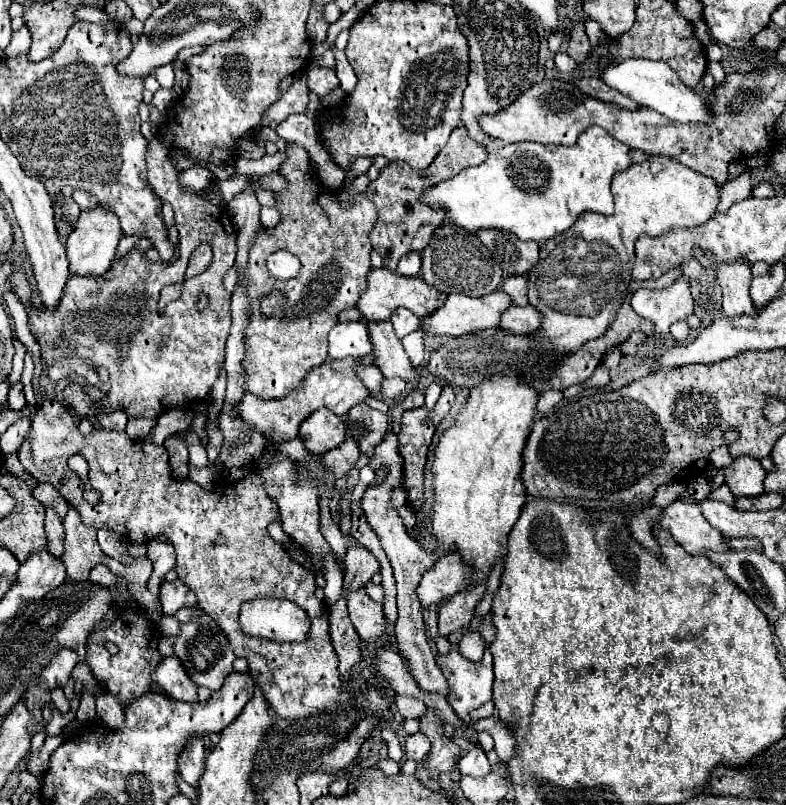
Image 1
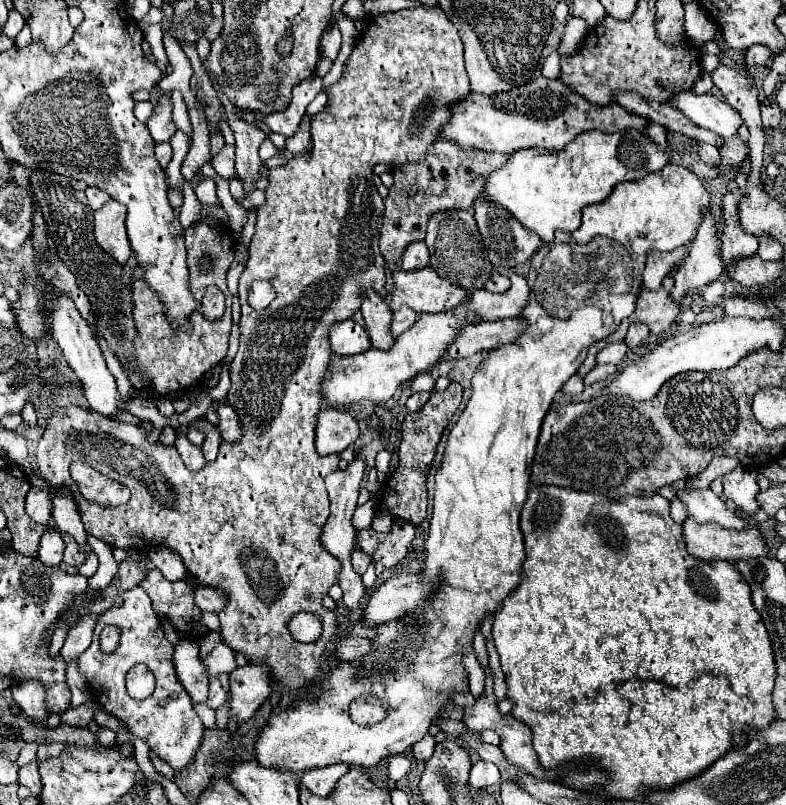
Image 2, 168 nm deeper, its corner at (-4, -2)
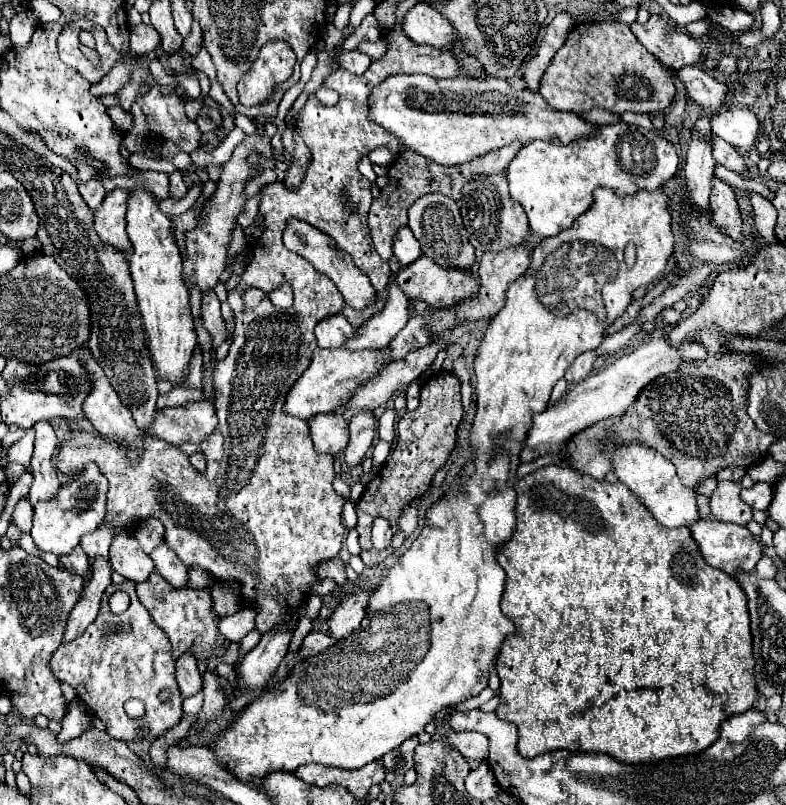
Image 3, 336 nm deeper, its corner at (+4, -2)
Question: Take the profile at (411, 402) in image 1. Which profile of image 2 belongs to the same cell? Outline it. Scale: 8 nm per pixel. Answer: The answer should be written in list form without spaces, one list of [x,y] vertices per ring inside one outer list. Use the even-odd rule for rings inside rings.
[[[414,392],[414,394],[408,398],[406,408],[408,408],[410,412],[416,412],[416,410],[420,410],[420,408],[428,402],[428,398],[430,398],[430,392]]]

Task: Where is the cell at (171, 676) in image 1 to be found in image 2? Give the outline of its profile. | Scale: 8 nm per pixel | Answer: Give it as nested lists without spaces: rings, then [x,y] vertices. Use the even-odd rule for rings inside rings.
[[[182,638],[178,646],[174,648],[174,668],[176,676],[190,694],[192,702],[206,702],[208,698],[208,678],[204,672],[204,666],[200,664],[198,654],[198,642]]]

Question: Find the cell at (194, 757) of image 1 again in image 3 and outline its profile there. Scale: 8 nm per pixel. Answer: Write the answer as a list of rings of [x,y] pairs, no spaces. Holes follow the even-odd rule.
[[[134,582],[124,584],[110,584],[106,592],[102,594],[100,612],[98,618],[84,630],[84,634],[72,642],[62,642],[58,650],[50,656],[48,666],[52,668],[52,674],[70,686],[76,688],[82,702],[92,710],[94,716],[102,718],[106,724],[106,732],[124,742],[144,742],[150,746],[158,736],[162,736],[166,730],[174,728],[182,718],[182,698],[180,690],[174,678],[174,658],[170,654],[170,644],[164,632],[152,622],[146,608],[138,602],[134,592]],[[124,590],[130,596],[130,608],[122,614],[112,614],[108,608],[108,598],[116,592]],[[128,622],[132,626],[130,632],[114,632],[110,636],[106,634],[106,628],[110,624],[122,624]],[[168,688],[170,700],[162,702],[160,692]],[[128,698],[138,698],[146,704],[146,714],[142,718],[130,718],[124,712],[124,702]],[[142,726],[148,728],[148,736],[140,736]]]

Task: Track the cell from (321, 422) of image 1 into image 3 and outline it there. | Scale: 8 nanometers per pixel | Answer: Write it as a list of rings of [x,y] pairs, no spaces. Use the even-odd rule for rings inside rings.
[[[340,412],[314,416],[310,422],[310,438],[318,452],[336,456],[348,444],[348,422]]]

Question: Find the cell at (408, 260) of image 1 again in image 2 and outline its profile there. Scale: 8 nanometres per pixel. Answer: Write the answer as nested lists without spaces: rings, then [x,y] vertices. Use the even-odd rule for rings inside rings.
[[[416,242],[416,244],[410,244],[400,260],[400,268],[402,270],[420,270],[428,266],[428,248],[424,242]]]

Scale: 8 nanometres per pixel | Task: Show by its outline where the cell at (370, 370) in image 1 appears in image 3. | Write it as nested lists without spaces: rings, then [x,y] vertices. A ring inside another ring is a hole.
[[[316,348],[310,368],[296,380],[296,384],[288,390],[284,402],[284,414],[296,416],[302,420],[310,420],[316,414],[328,414],[340,408],[344,400],[348,400],[348,392],[356,388],[356,384],[364,384],[368,376],[374,376],[384,366],[384,350],[380,352],[348,352],[346,348],[324,350]]]

